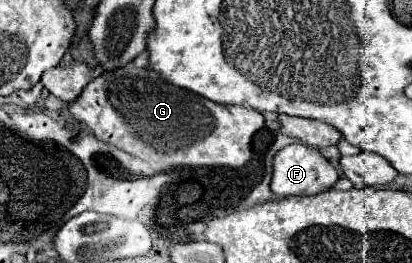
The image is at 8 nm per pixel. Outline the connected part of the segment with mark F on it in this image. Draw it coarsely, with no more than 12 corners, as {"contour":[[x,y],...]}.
{"contour":[[304,143],[274,155],[276,197],[314,195],[338,181],[336,169]]}

